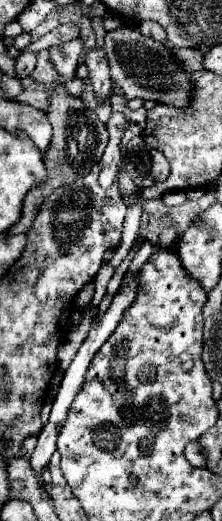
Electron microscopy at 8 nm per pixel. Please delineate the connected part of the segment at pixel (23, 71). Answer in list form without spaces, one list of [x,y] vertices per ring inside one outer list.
[[[24,50],[18,60],[16,60],[16,72],[18,72],[18,78],[26,78],[34,68],[36,68],[36,58],[38,58],[38,52],[36,50]]]

